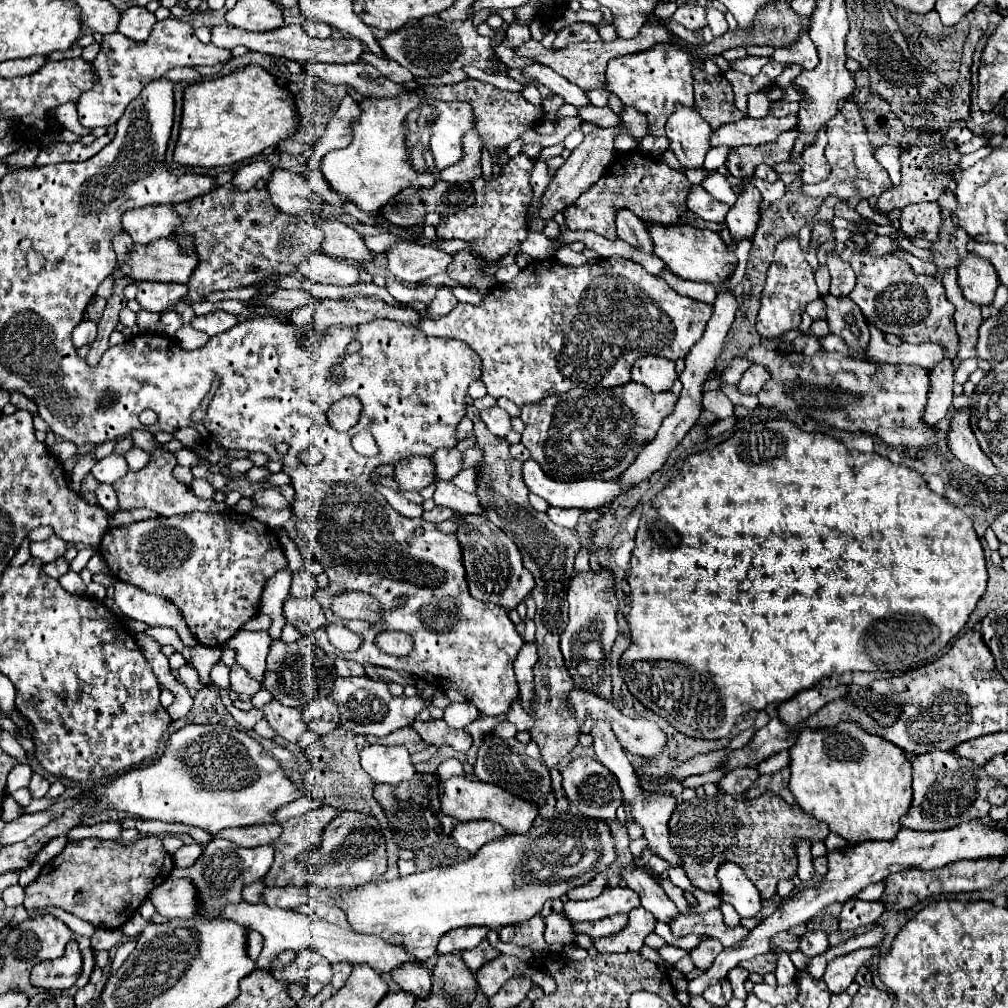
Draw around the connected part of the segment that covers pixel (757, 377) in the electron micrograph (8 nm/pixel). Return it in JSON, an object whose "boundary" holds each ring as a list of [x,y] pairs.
{"boundary":[[[749,366],[741,378],[741,382],[737,384],[739,392],[743,394],[757,394],[761,390],[761,386],[765,384],[765,378],[769,378],[769,372],[763,366]]]}

